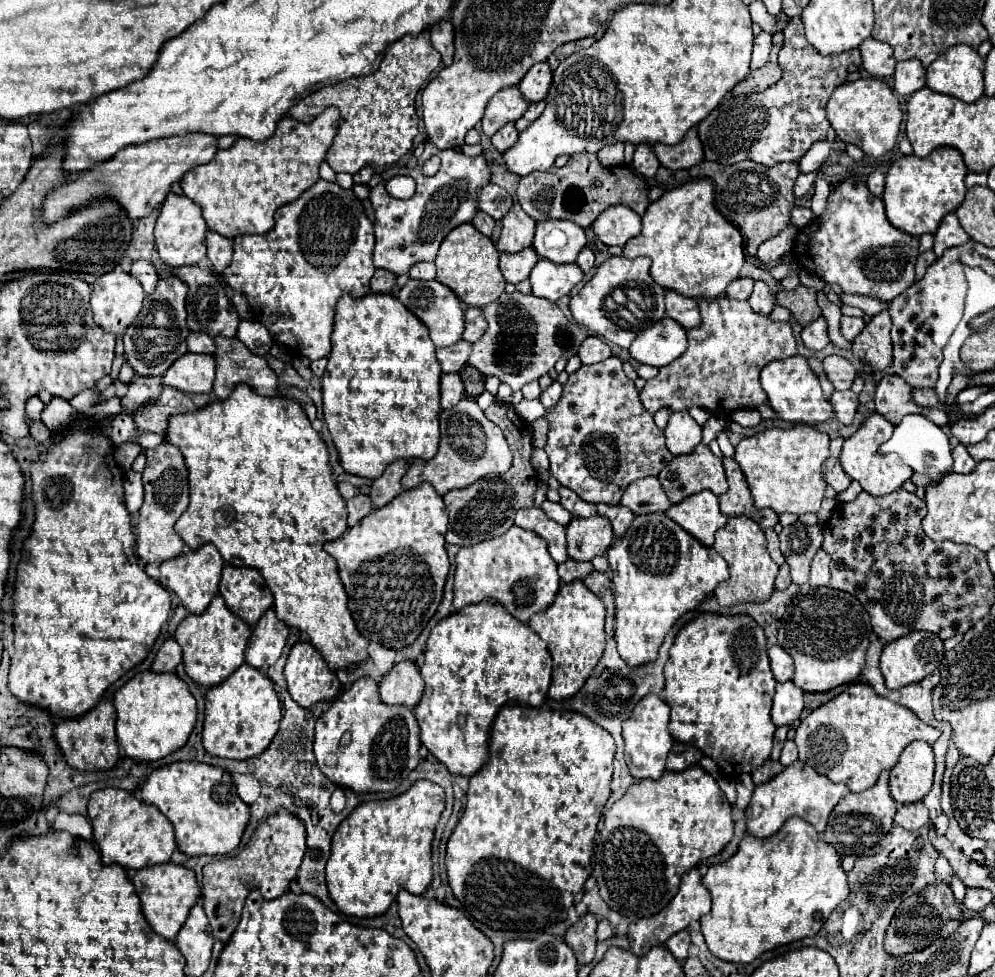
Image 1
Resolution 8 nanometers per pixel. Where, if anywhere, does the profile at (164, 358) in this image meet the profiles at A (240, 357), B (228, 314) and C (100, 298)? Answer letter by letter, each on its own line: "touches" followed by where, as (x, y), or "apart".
A: apart
B: touches (185, 298)
C: touches (136, 316)

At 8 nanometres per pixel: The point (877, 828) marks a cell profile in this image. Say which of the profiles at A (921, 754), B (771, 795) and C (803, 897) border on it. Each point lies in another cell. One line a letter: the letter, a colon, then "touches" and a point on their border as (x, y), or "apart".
A: touches (889, 791)
B: touches (832, 810)
C: touches (830, 845)

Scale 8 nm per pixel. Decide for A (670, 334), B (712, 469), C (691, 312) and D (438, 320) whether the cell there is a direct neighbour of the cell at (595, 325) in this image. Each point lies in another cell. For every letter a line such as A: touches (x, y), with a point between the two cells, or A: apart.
A: touches (643, 329)
B: apart
C: touches (664, 303)
D: apart

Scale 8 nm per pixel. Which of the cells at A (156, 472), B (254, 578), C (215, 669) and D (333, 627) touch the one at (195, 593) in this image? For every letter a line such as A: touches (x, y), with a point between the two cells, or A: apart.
A: touches (173, 558)
B: touches (220, 579)
C: touches (205, 609)
D: touches (214, 547)

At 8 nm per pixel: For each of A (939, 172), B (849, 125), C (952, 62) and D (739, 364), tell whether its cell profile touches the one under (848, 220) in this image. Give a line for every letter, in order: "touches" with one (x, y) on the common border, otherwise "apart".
A: touches (892, 224)
B: apart
C: apart
D: apart

